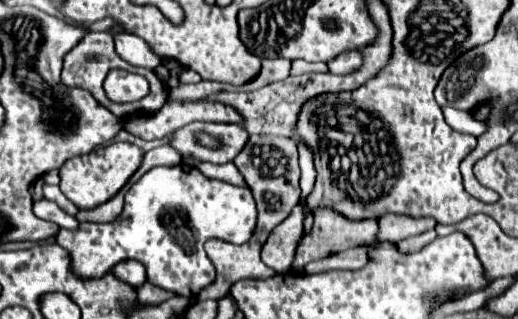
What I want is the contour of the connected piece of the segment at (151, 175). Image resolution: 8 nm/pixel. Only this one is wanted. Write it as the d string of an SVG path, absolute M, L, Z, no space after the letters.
M153 167L129 189L125 197L125 209L118 219L111 223L81 223L73 231L59 229L55 235L55 243L69 251L79 277L99 277L101 273L113 269L113 265L119 261L136 259L145 265L148 282L181 297L195 297L203 287L211 285L216 277L216 269L203 249L205 241L221 239L233 245L243 245L251 239L257 227L257 209L249 187L237 187L225 181L207 179L203 175L199 177L201 179L197 187L195 167Z

